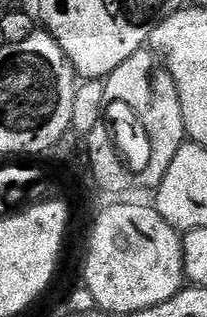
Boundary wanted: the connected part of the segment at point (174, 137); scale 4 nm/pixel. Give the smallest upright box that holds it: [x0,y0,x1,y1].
[103,48,188,188]

